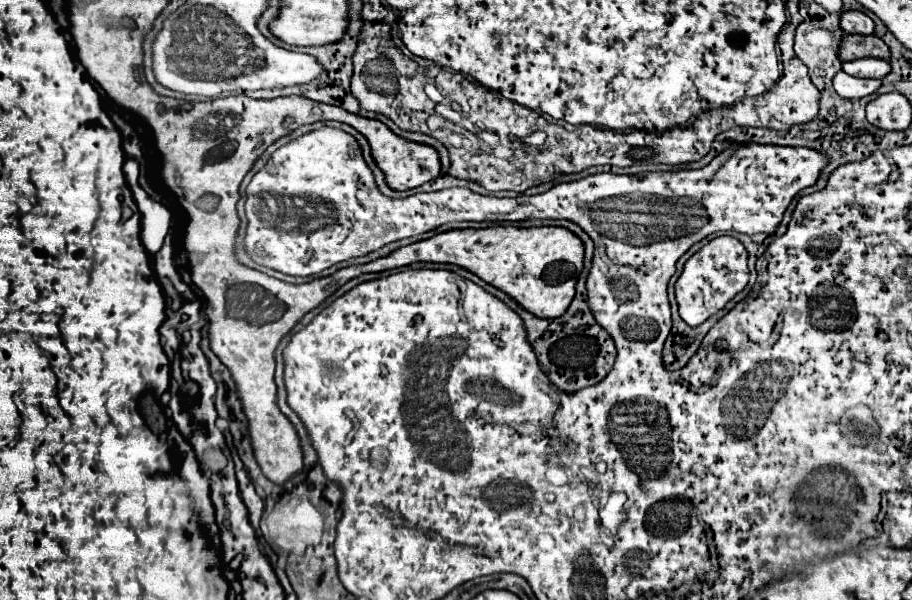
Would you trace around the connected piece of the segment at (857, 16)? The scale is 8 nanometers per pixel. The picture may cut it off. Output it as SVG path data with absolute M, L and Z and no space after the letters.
M853 10L841 14L841 28L843 28L843 32L847 32L847 34L863 34L863 36L875 32L873 20L871 20L867 14L863 14L863 12L853 12Z

